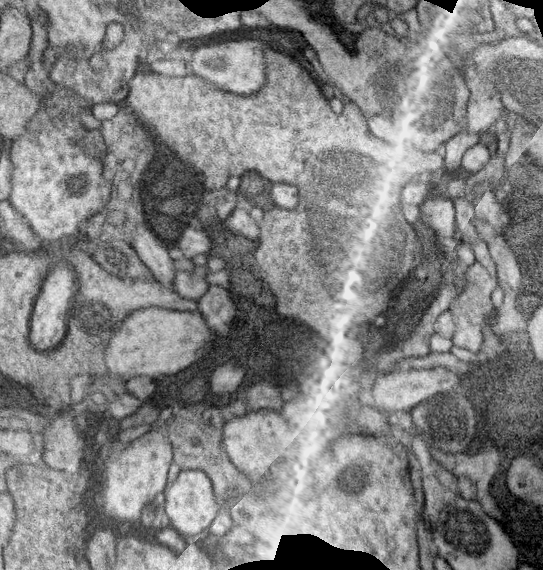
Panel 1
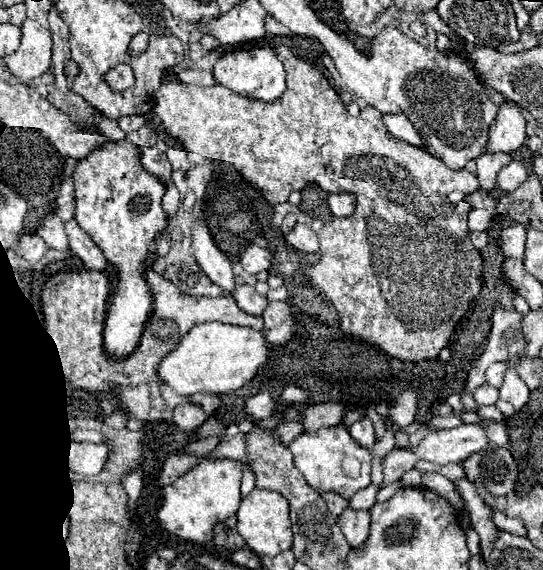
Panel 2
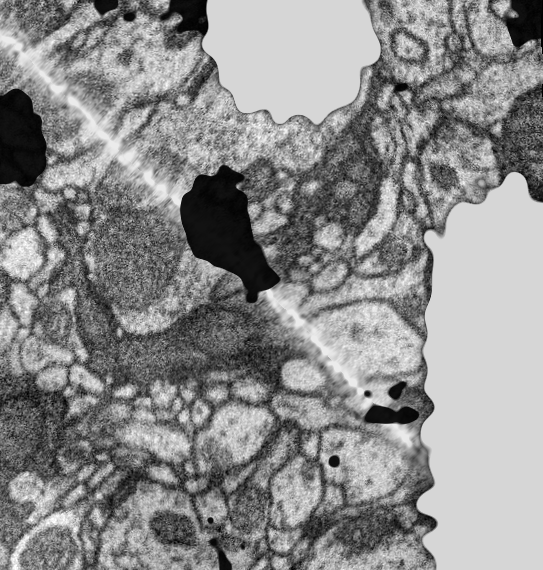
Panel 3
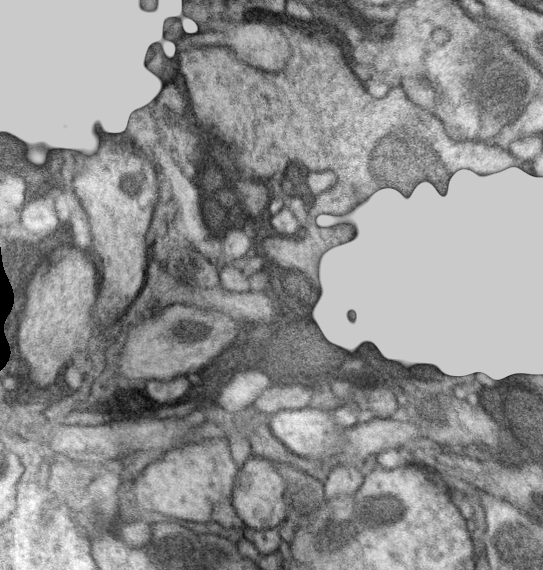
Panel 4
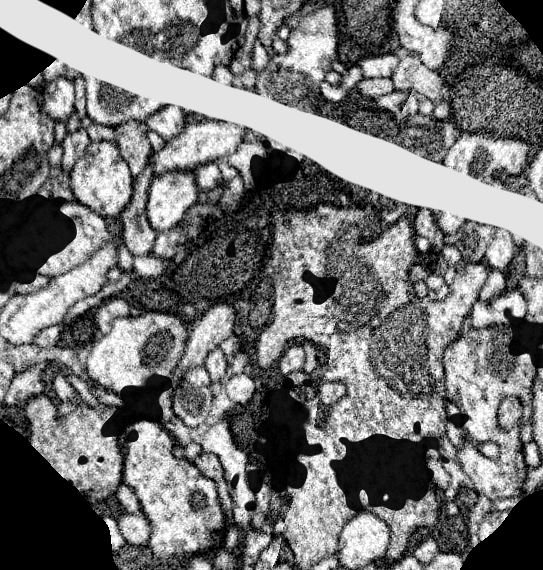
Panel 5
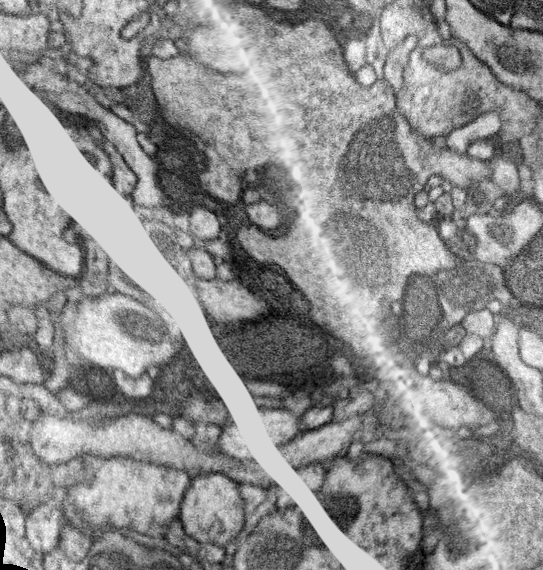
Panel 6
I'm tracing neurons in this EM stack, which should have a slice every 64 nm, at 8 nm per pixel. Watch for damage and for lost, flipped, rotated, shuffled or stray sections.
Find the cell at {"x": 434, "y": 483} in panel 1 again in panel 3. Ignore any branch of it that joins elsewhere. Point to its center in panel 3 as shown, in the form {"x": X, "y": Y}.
{"x": 107, "y": 468}

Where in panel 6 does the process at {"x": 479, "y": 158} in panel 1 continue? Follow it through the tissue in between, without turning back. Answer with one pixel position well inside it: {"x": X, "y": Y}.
{"x": 506, "y": 175}

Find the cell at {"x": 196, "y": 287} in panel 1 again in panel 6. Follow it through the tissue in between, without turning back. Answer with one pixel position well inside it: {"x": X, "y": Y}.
{"x": 202, "y": 262}

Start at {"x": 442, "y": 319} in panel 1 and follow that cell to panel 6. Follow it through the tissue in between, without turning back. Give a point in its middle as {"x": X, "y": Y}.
{"x": 482, "y": 323}

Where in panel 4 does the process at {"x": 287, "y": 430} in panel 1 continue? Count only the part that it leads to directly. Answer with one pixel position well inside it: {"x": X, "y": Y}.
{"x": 310, "y": 432}

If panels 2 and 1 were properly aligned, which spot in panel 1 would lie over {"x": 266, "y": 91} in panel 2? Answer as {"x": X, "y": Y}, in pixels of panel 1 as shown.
{"x": 240, "y": 84}

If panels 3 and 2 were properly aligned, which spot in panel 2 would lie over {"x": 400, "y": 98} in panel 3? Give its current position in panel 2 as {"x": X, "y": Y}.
{"x": 131, "y": 133}

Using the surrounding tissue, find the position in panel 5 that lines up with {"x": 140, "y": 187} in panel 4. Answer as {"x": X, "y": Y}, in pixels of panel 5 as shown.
{"x": 207, "y": 494}

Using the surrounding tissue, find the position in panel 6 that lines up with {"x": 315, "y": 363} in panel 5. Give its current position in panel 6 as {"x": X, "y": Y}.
{"x": 278, "y": 197}

